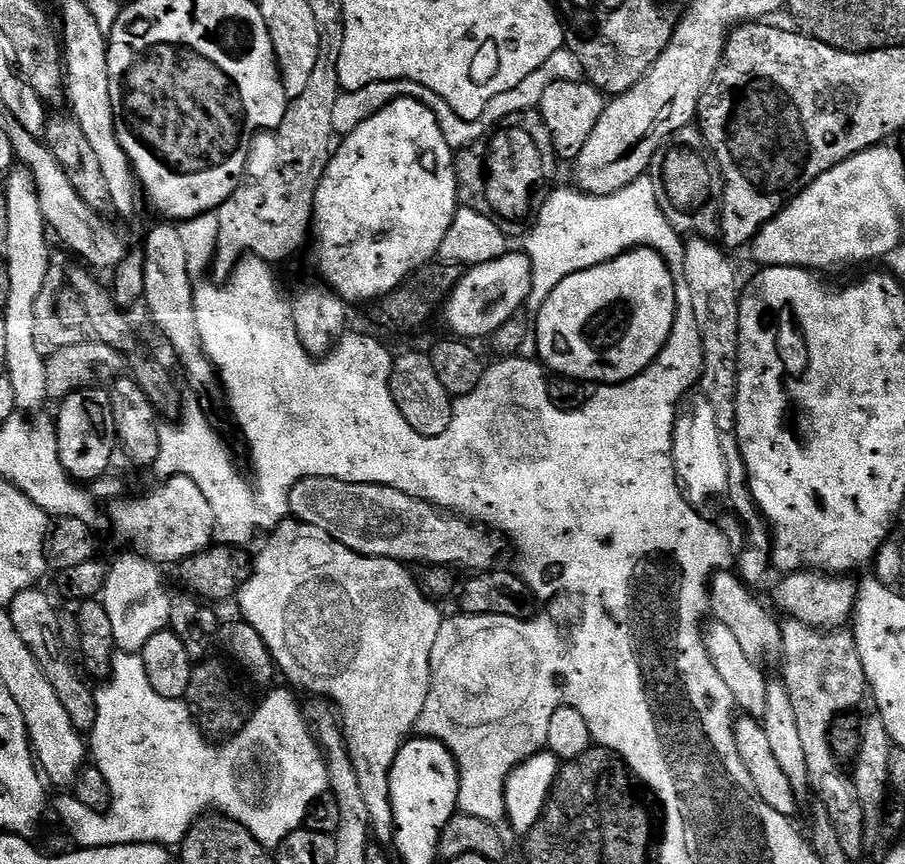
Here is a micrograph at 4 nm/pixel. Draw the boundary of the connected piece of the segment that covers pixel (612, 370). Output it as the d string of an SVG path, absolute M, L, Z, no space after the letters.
M634 248L630 252L623 252L621 256L616 256L613 260L607 260L604 264L599 264L593 268L582 270L578 274L570 274L559 286L552 291L539 305L540 317L534 320L534 344L540 351L539 359L549 373L558 376L569 376L581 382L593 380L593 385L607 386L609 384L625 384L628 380L633 380L637 374L647 370L654 362L654 358L666 345L670 338L670 330L674 326L676 317L676 283L672 277L668 263L652 248Z

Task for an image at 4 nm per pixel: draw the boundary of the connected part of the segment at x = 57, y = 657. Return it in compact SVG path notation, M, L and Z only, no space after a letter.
M36 586L30 587L13 598L8 616L14 622L14 630L18 630L22 642L26 642L30 654L34 654L38 666L42 666L46 678L50 678L50 686L54 686L62 706L66 706L70 722L74 722L74 726L81 730L91 729L96 717L96 693L91 687L88 689L89 681L72 669L72 664L64 653L64 644L60 641L60 616L56 613L51 598L38 589Z

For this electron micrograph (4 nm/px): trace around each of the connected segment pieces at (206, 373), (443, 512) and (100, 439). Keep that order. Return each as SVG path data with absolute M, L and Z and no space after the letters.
M160 222L148 232L144 240L144 298L143 307L148 307L154 323L160 327L170 347L176 351L184 372L196 384L208 384L217 379L218 373L204 352L198 334L196 317L196 290L193 269L188 266L186 236L180 233L175 223Z
M306 476L286 497L299 523L318 526L330 538L363 556L398 560L405 566L439 566L449 570L488 570L496 560L496 544L483 527L446 508L402 494L381 484L351 484L338 478Z
M104 386L79 388L59 401L58 408L60 417L56 416L54 421L62 466L76 482L101 479L112 464L112 455L118 452L111 391Z

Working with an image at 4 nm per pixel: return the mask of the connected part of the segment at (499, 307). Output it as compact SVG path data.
M509 250L504 253L503 256L499 256L497 260L494 262L486 262L485 264L473 264L471 267L467 269L461 275L460 281L456 284L456 288L449 296L445 308L444 308L444 315L446 314L444 320L448 323L448 328L450 331L449 333L455 334L457 337L460 338L472 338L468 336L484 336L484 338L491 337L492 333L498 330L498 326L502 326L502 322L506 322L513 314L518 311L521 311L525 306L524 303L529 303L530 297L532 294L532 267L530 266L530 262L528 261L527 255L523 251L517 250Z

